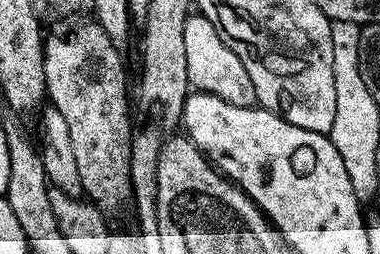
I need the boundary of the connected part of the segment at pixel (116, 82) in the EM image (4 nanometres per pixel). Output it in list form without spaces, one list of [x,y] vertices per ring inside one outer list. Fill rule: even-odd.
[[[96,20],[82,22],[63,34],[54,34],[45,39],[44,80],[49,105],[58,109],[68,124],[72,139],[72,149],[76,155],[76,168],[80,172],[82,194],[97,204],[103,211],[111,212],[121,202],[129,203],[130,190],[130,127],[132,125],[132,104],[126,100],[126,74],[122,71],[122,58],[119,47],[100,28]]]

